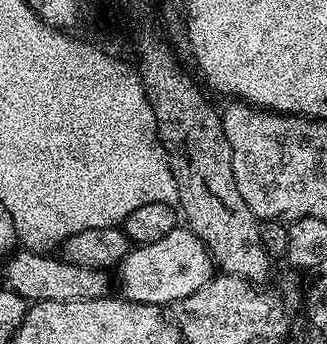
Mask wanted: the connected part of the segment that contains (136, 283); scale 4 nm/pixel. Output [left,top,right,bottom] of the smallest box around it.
[119,228,215,307]

